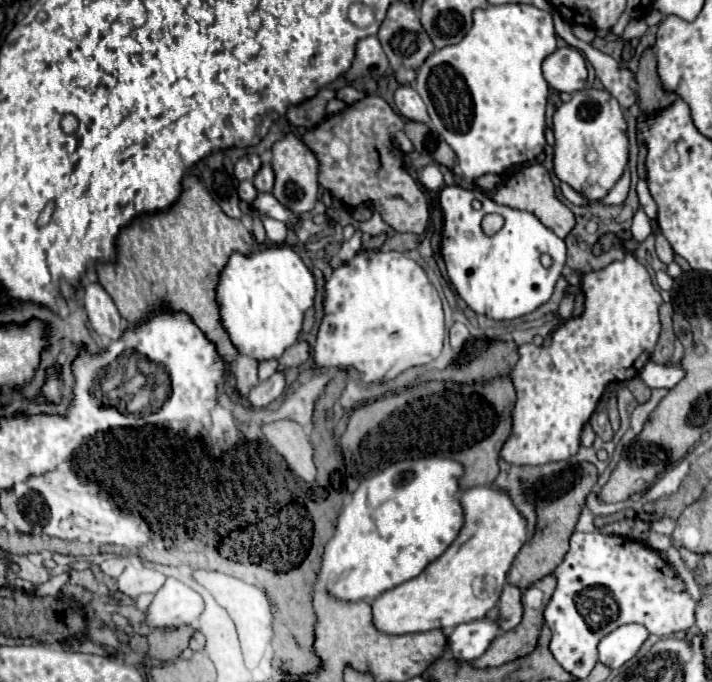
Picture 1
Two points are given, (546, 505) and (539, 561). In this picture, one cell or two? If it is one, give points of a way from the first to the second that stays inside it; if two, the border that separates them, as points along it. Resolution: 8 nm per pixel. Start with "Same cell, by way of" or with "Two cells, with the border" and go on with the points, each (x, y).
Same cell, by way of (547, 542)

